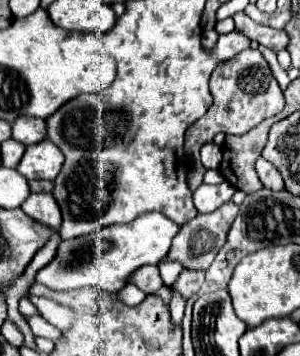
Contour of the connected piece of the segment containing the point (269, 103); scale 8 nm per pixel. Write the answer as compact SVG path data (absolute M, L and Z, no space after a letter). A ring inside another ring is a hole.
M246 49L240 55L236 55L236 59L230 59L220 67L216 67L216 71L210 77L210 93L214 97L212 107L206 111L206 115L200 121L196 121L186 131L184 149L194 165L188 173L188 187L192 191L196 191L202 185L202 177L206 173L206 169L200 165L200 155L198 155L204 143L212 141L216 133L236 133L236 135L246 133L252 127L256 127L260 121L274 117L284 109L282 89L278 87L276 79L272 77L270 65L266 63L266 59L258 49Z

